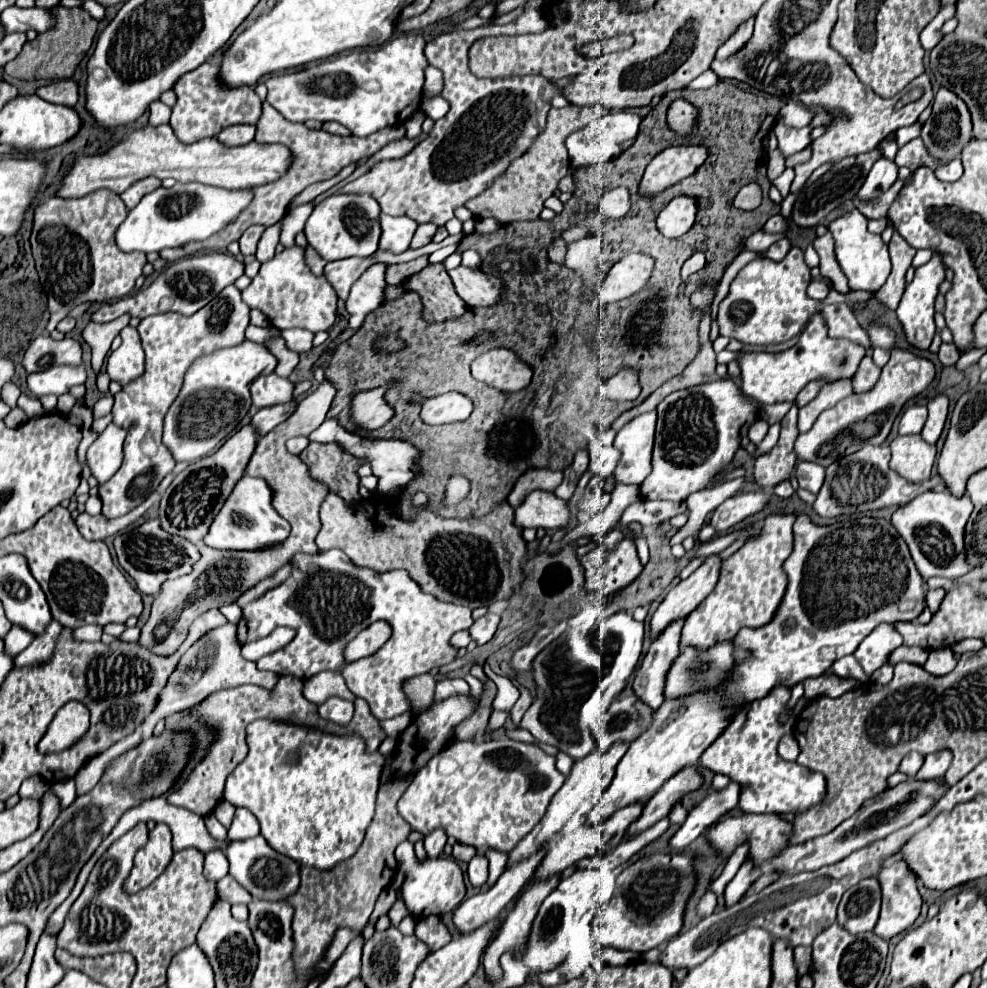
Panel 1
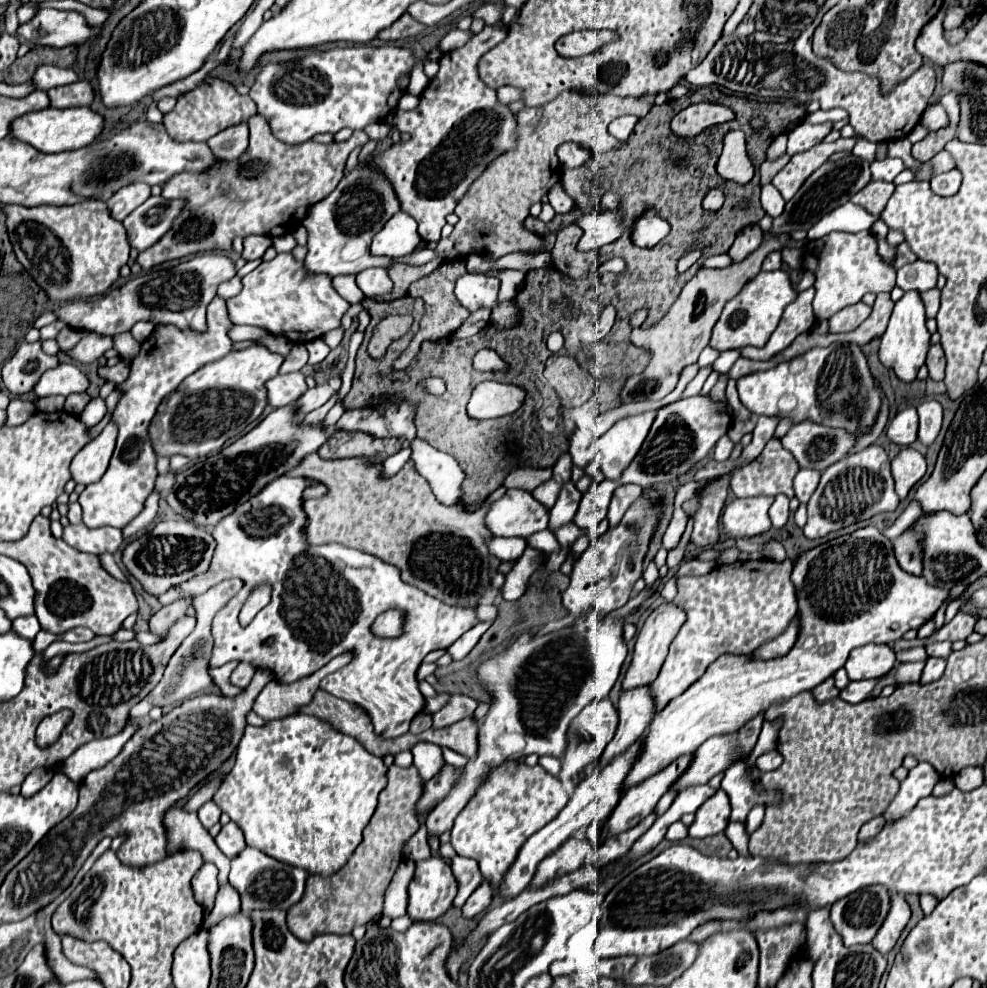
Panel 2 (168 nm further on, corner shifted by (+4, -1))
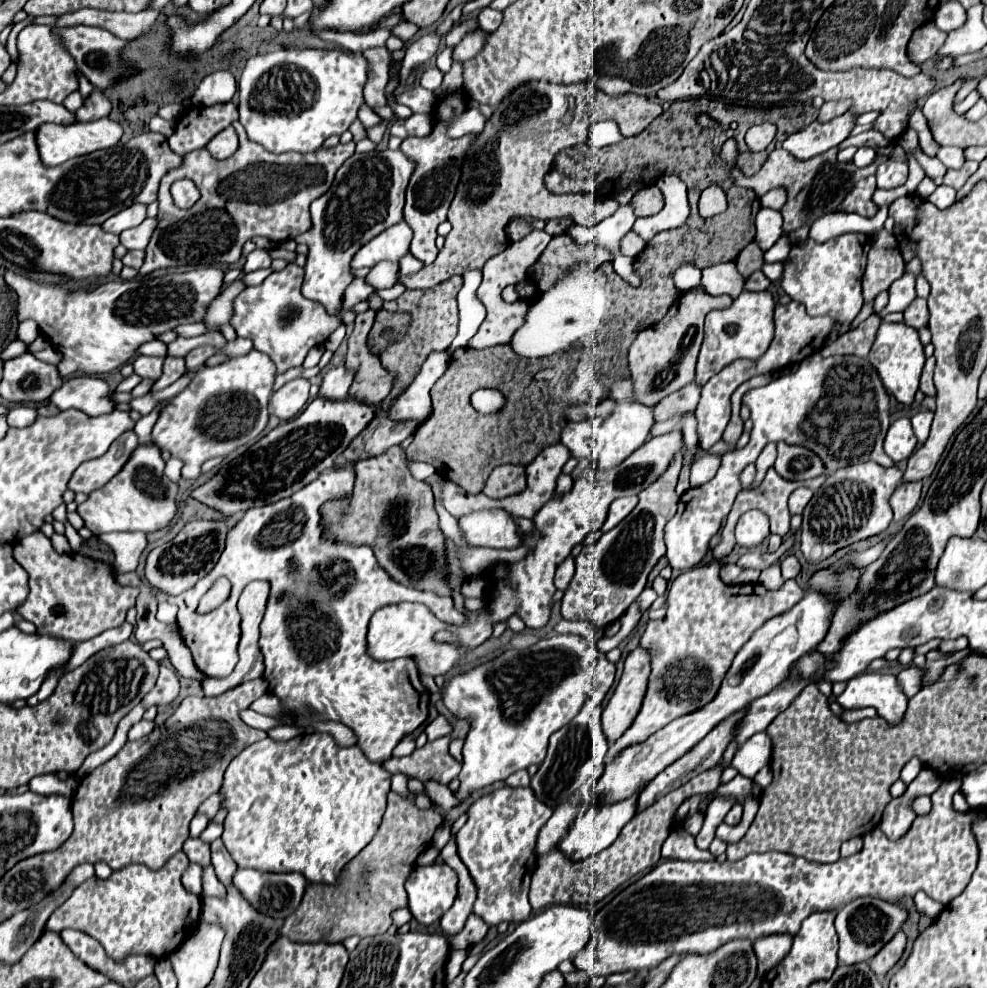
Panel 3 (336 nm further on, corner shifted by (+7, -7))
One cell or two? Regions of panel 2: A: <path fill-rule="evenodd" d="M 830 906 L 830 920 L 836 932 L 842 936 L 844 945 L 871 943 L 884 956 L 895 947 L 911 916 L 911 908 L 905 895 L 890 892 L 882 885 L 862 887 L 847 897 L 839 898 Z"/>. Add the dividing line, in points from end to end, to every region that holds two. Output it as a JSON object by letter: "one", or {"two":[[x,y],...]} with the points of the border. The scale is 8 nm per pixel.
{"A":{"two":[[891,892],[887,913],[871,942]]}}

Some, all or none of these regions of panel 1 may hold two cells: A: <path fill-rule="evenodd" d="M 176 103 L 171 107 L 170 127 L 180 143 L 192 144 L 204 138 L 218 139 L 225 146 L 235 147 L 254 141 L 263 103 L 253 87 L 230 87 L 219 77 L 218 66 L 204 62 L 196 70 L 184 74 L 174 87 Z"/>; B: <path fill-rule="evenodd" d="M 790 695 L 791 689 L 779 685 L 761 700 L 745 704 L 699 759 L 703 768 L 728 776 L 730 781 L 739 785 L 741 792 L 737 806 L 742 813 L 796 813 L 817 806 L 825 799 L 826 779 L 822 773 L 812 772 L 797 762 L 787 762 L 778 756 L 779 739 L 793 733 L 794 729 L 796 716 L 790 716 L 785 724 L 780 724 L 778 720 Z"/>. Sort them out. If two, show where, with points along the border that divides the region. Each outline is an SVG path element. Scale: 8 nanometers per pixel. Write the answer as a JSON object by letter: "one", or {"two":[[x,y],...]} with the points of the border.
{"A":{"two":[[254,125],[249,123],[229,125],[215,137]]},"B":"one"}

